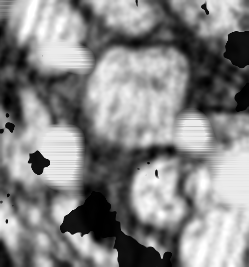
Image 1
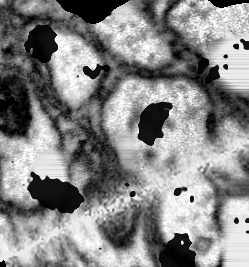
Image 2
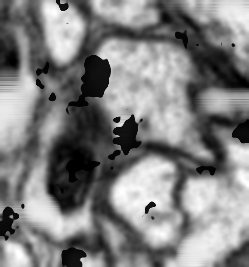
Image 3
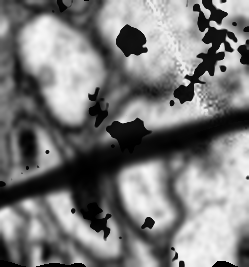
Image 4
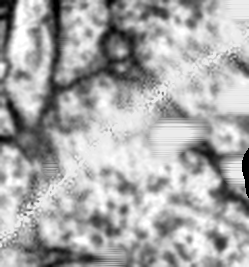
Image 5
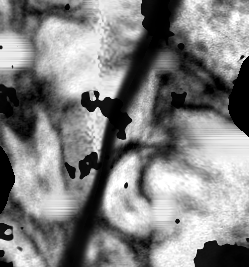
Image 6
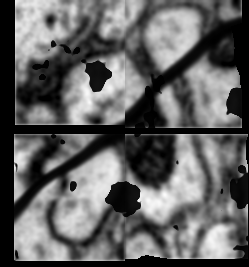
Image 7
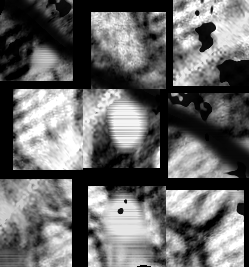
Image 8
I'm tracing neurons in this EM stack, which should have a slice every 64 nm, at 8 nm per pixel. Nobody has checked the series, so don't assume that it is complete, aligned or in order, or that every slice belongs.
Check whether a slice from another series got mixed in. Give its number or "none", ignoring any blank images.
5

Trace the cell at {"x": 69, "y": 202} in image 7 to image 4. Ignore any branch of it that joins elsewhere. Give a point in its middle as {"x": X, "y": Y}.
{"x": 142, "y": 194}

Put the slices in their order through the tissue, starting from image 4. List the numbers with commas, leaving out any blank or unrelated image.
4, 1, 6, 8, 2, 3, 7

